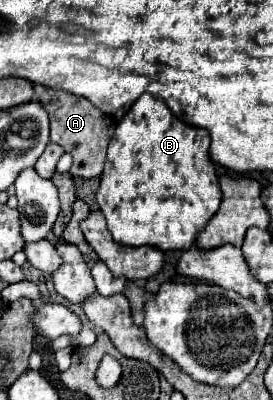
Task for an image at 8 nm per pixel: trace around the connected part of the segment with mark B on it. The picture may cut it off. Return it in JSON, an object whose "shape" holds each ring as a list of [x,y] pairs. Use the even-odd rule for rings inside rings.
{"shape":[[[141,96],[117,124],[107,148],[107,162],[97,190],[97,204],[107,220],[115,242],[125,246],[155,246],[167,250],[187,250],[195,244],[199,232],[219,210],[221,190],[215,166],[209,158],[209,132],[183,124],[173,112],[153,96]]]}

